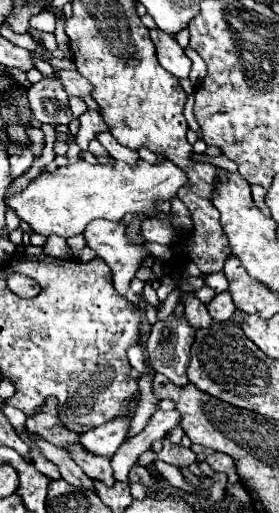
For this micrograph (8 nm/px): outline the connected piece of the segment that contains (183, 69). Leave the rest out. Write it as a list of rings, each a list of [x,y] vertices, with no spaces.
[[[152,29],[150,31],[150,39],[154,41],[156,45],[156,55],[158,55],[158,63],[170,71],[172,75],[176,75],[178,79],[186,79],[188,73],[190,73],[190,59],[186,57],[184,49],[176,43],[174,37],[166,35],[164,31],[158,31],[158,29]]]

